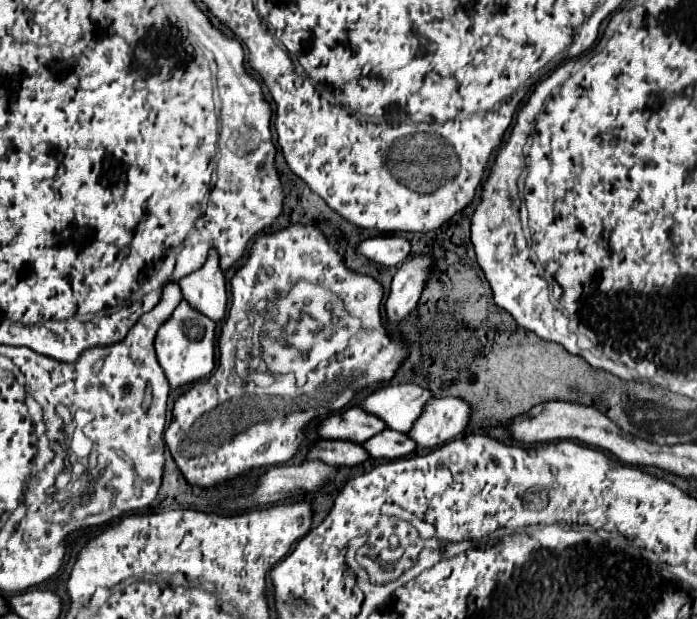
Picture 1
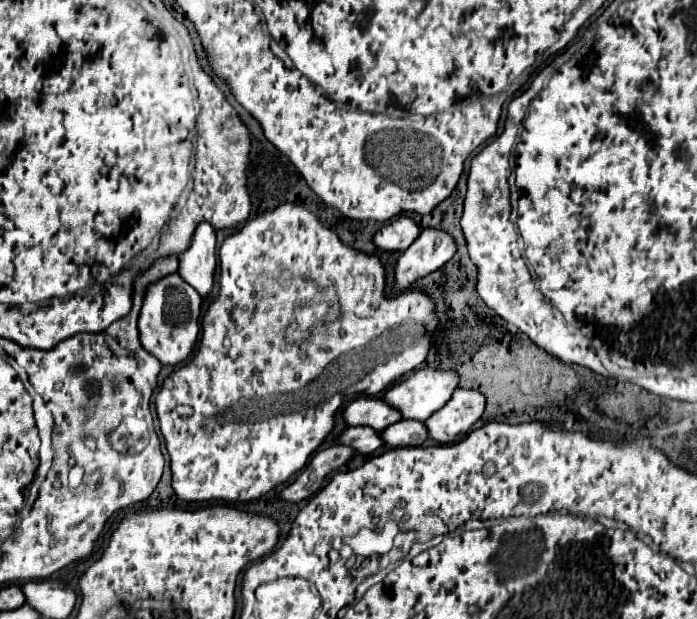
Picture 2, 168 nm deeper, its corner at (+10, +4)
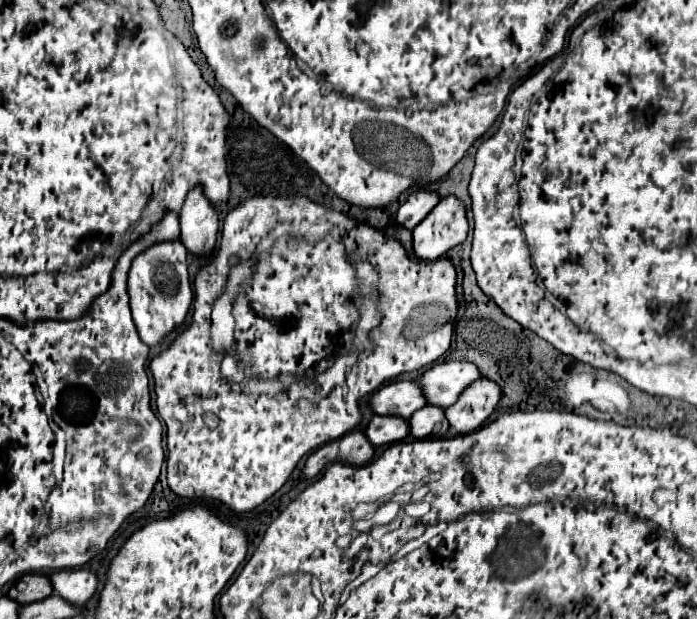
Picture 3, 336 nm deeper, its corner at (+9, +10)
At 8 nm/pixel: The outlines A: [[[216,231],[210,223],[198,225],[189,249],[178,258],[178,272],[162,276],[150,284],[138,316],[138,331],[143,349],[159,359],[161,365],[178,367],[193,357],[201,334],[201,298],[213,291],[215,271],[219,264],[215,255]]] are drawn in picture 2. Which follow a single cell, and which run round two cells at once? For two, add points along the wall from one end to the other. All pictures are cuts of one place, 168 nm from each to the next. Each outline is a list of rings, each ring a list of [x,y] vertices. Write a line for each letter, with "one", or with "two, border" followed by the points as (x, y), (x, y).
A: two, border (178, 272), (189, 285), (201, 297)

